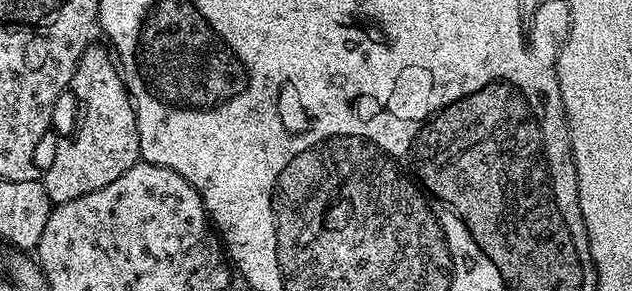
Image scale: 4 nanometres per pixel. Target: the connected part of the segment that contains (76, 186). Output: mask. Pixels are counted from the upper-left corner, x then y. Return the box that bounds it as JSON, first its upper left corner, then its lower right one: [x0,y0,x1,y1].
[40,45,140,205]

